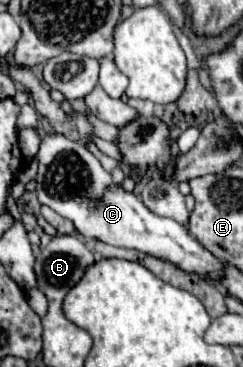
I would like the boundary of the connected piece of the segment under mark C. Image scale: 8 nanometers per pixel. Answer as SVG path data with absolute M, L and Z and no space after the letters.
M50 134L42 138L38 156L42 156L36 174L36 196L40 204L46 204L60 216L72 220L82 236L96 238L112 246L134 248L148 256L172 262L180 270L196 274L204 280L220 282L226 278L224 260L206 250L184 224L172 218L156 216L132 192L126 192L120 184L114 184L110 172L102 168L98 158L88 148L60 134Z

